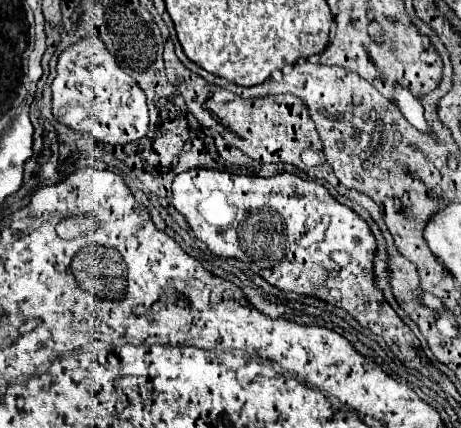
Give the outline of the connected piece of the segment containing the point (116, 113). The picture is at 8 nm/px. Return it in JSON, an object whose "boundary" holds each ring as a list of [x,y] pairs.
{"boundary":[[[86,36],[68,46],[58,58],[56,72],[58,74],[52,82],[52,110],[60,124],[66,124],[78,132],[86,132],[98,142],[110,146],[134,142],[146,136],[146,94],[138,82],[116,64],[100,36]]]}

